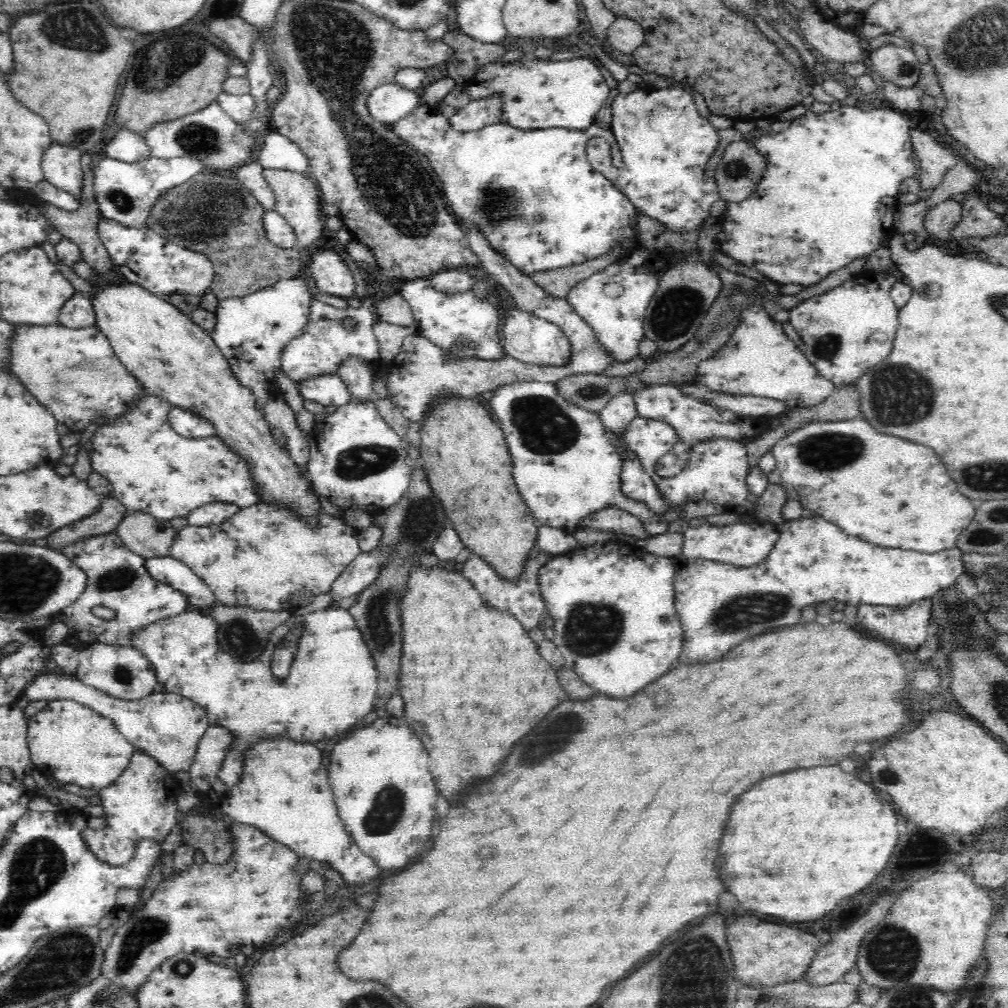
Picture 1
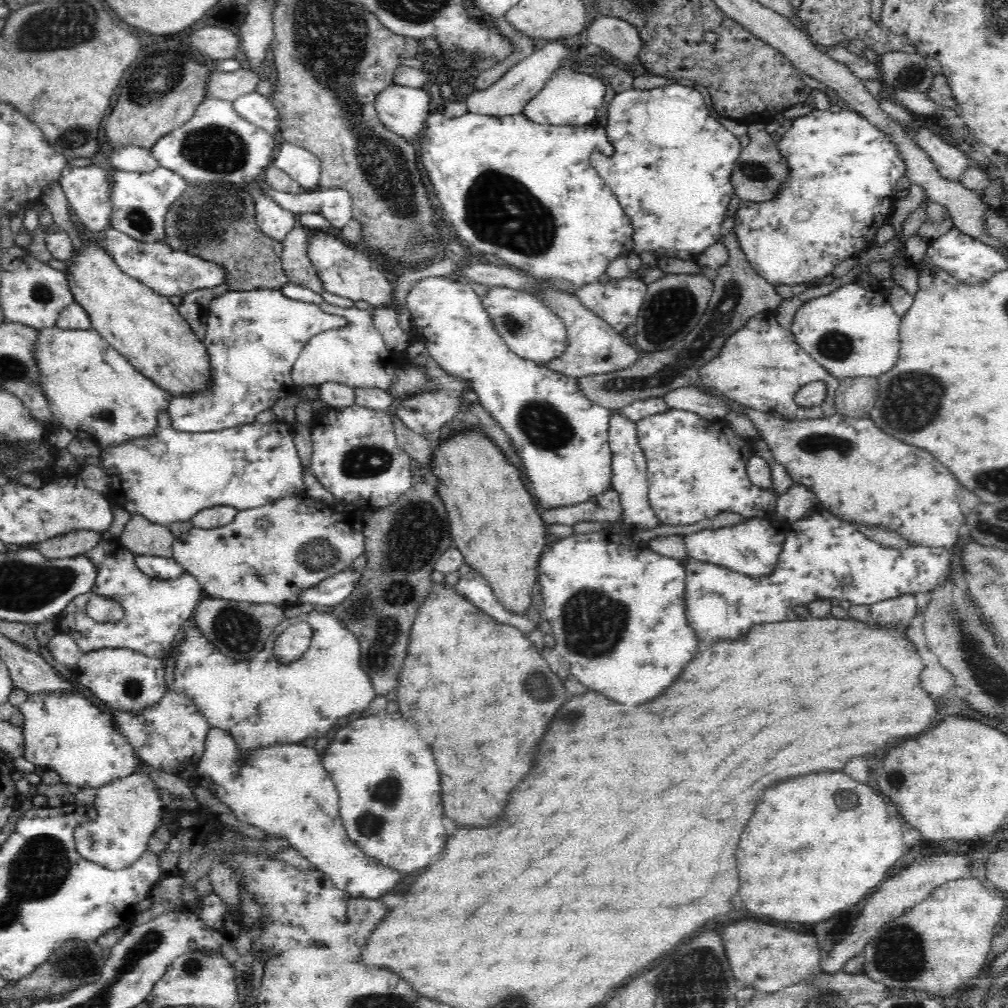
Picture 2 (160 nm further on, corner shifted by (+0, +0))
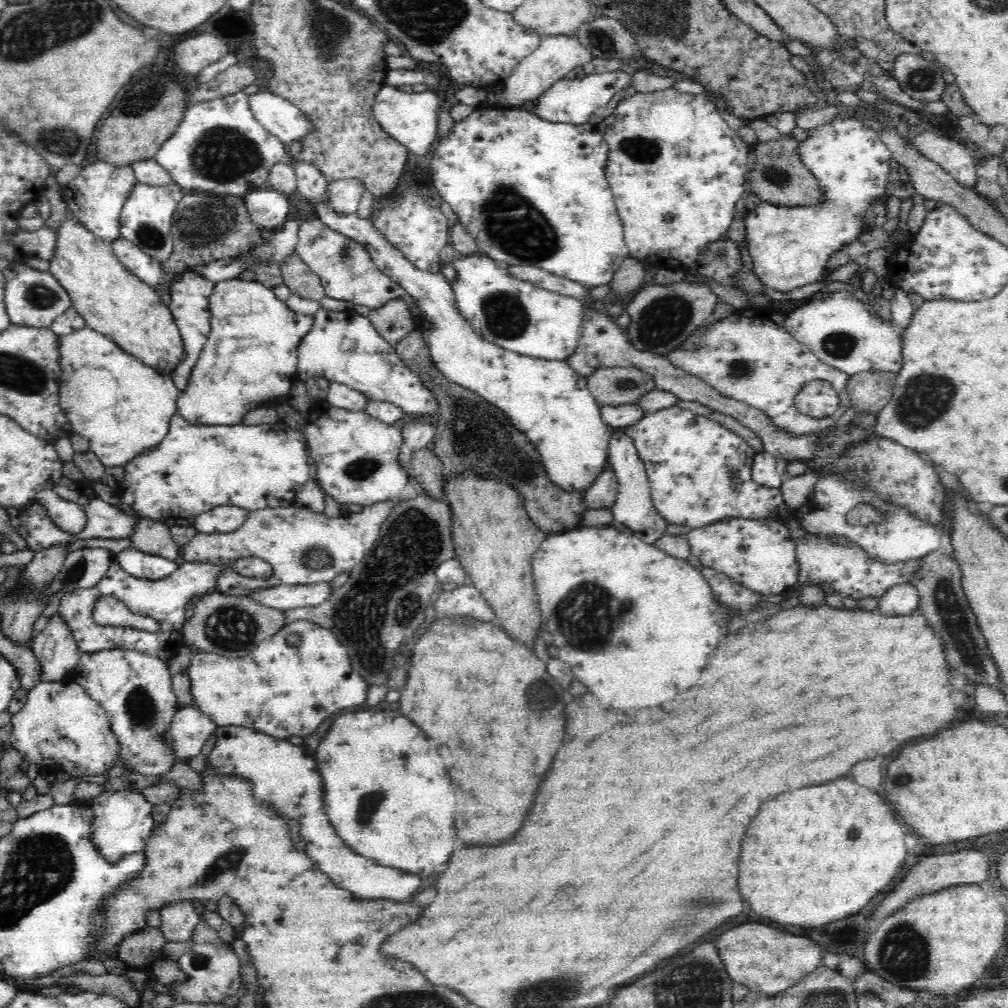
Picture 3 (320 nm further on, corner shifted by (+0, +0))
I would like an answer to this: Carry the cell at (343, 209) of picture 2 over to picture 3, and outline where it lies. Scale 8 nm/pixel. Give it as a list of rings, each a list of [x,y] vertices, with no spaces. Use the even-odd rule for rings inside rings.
[[[346,178],[331,182],[328,187],[329,205],[340,214],[352,214],[358,210],[365,186],[359,178]]]

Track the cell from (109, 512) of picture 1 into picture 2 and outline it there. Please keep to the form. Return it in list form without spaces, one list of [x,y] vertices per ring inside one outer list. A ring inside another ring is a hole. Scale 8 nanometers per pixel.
[[[79,530],[36,543],[34,549],[38,549],[46,559],[51,561],[91,551],[101,540],[102,533]]]

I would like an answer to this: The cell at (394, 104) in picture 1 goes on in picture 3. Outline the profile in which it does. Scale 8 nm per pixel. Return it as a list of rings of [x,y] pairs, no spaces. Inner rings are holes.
[[[382,85],[374,96],[373,113],[382,129],[416,156],[428,154],[437,142],[439,116],[445,111],[444,98],[426,89],[422,92],[402,92],[390,85]]]

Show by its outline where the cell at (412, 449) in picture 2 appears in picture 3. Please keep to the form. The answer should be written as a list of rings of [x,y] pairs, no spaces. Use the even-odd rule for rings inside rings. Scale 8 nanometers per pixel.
[[[432,449],[417,450],[411,460],[411,468],[415,479],[432,499],[442,500],[445,498],[445,470],[443,462]]]

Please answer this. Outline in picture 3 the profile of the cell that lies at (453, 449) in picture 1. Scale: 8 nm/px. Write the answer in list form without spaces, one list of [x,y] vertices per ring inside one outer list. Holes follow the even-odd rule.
[[[462,473],[447,480],[445,498],[452,510],[452,536],[455,557],[462,563],[471,584],[482,593],[488,606],[494,611],[494,624],[502,626],[508,636],[528,644],[540,632],[541,610],[538,602],[534,577],[532,576],[532,558],[538,547],[546,540],[546,533],[530,520],[524,506],[522,494],[502,481],[478,477],[474,473]]]

